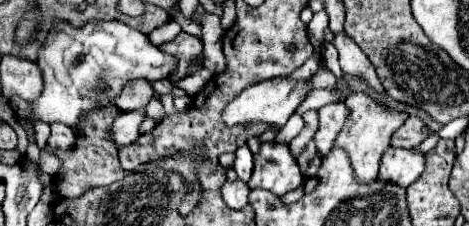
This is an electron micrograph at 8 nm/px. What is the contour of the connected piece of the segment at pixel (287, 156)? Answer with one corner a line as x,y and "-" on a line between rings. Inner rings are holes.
262,143
260,153
254,155
254,169
248,187
284,195
296,189
300,183
302,171
288,149
288,143

